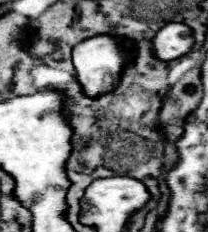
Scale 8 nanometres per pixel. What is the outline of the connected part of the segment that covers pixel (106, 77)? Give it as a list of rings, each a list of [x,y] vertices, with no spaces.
[[[108,34],[86,38],[72,50],[78,80],[92,98],[112,92],[118,86],[128,58],[132,58],[132,46],[120,46],[120,42]]]

